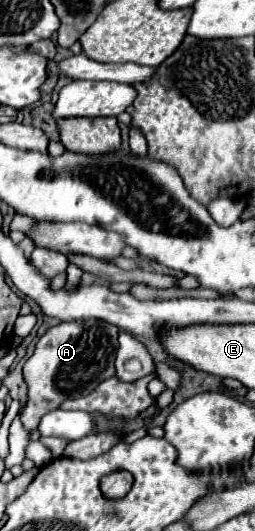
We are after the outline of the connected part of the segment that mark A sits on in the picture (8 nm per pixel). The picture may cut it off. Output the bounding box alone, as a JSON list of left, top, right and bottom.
[20,319,118,431]

